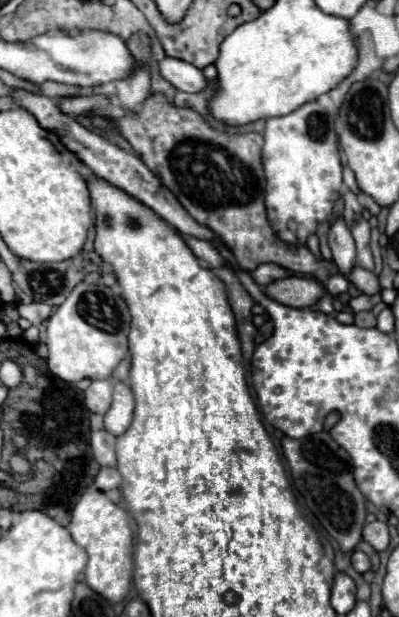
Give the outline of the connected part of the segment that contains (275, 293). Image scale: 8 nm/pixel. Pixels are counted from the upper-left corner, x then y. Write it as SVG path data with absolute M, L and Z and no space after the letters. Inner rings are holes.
M302 277L276 279L264 287L264 293L270 299L276 299L278 303L284 303L284 305L296 307L296 309L310 307L324 295L322 287L316 281L302 279Z

